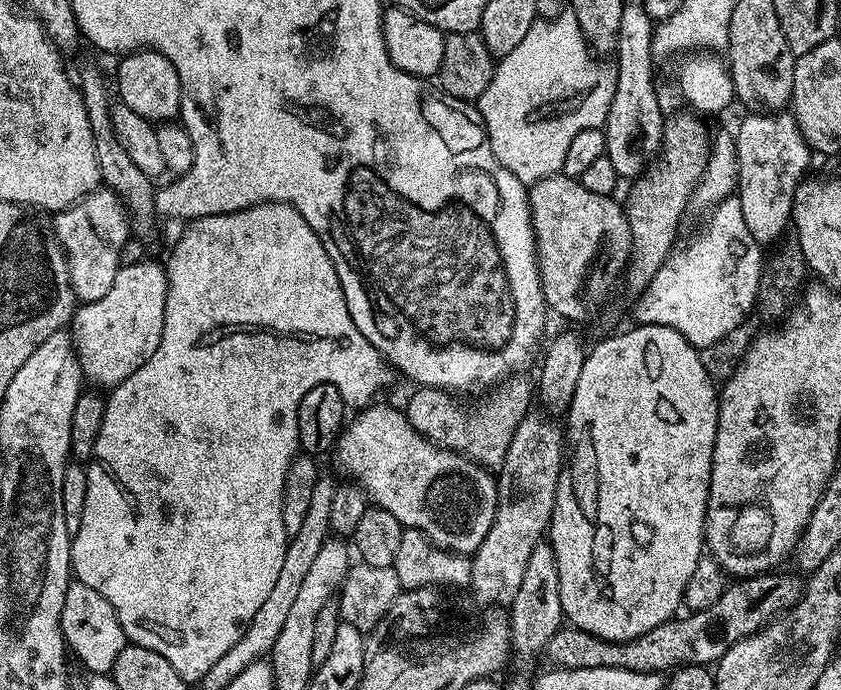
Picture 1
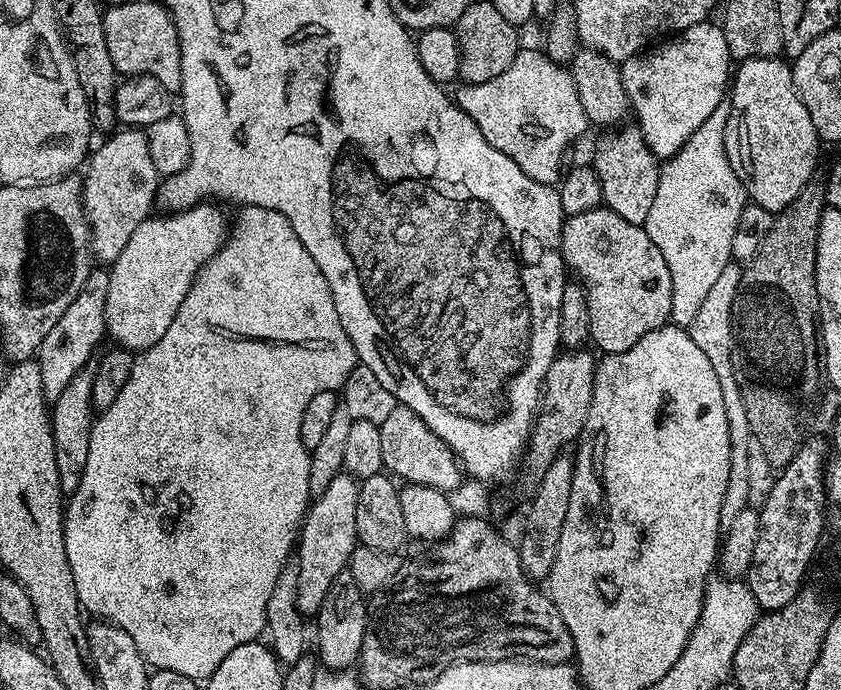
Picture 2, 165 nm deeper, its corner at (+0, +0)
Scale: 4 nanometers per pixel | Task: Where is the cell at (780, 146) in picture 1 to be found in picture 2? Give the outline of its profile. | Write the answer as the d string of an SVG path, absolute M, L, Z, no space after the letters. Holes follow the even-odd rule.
M774 56L739 61L730 80L730 99L727 101L726 111L728 121L724 145L730 158L730 166L742 182L745 197L774 214L781 212L783 208L790 206L790 202L794 202L798 190L802 190L802 186L806 186L806 182L817 175L816 159L819 158L822 147L820 135L814 130L814 122L810 122L810 114L806 106L802 106L802 98L796 93L791 63Z

